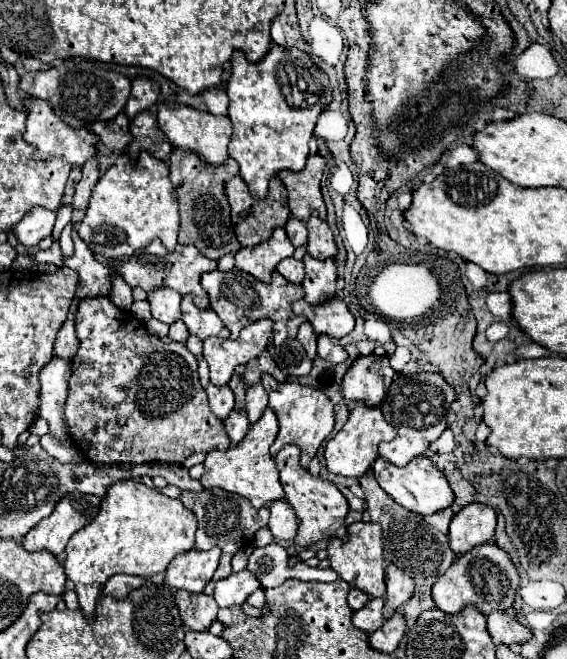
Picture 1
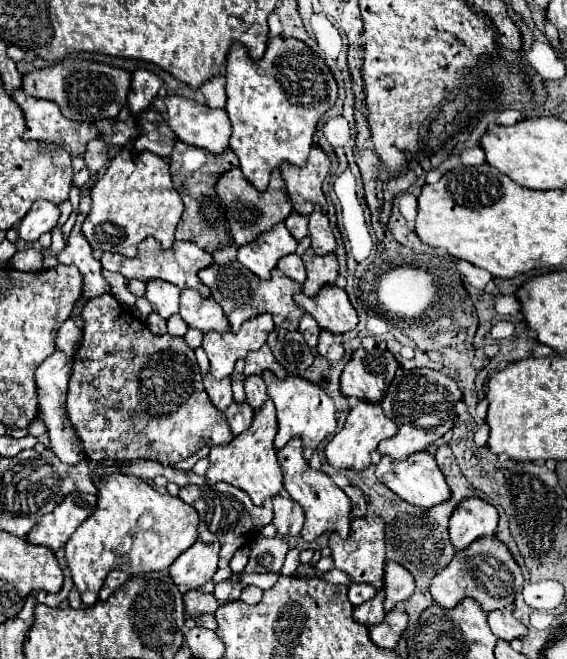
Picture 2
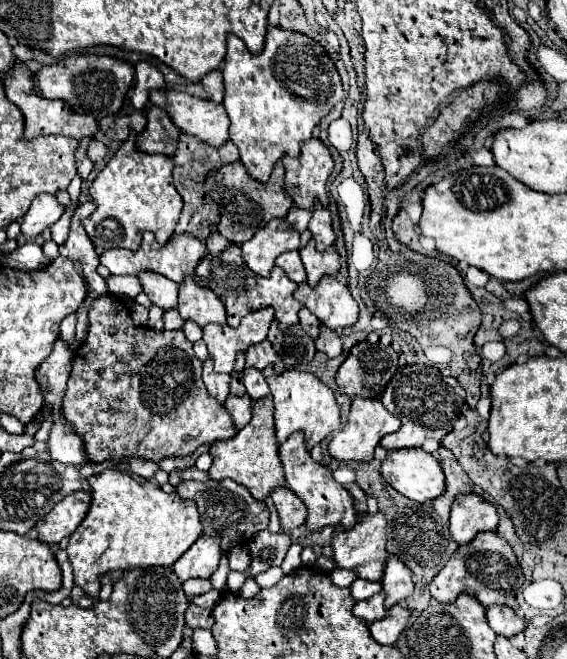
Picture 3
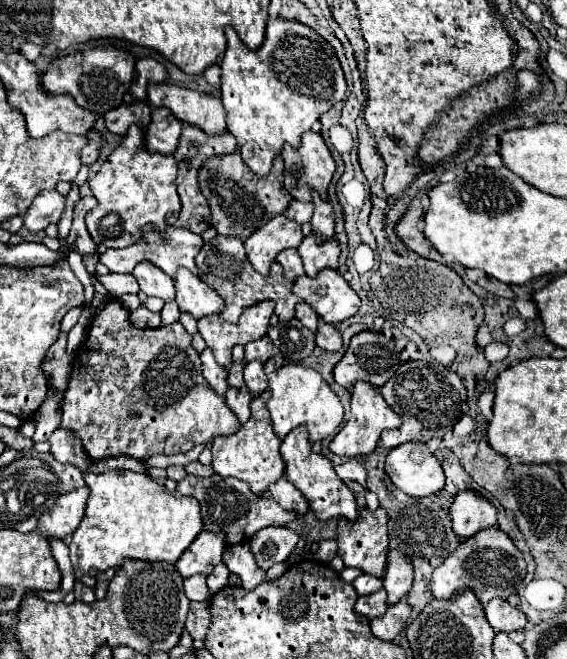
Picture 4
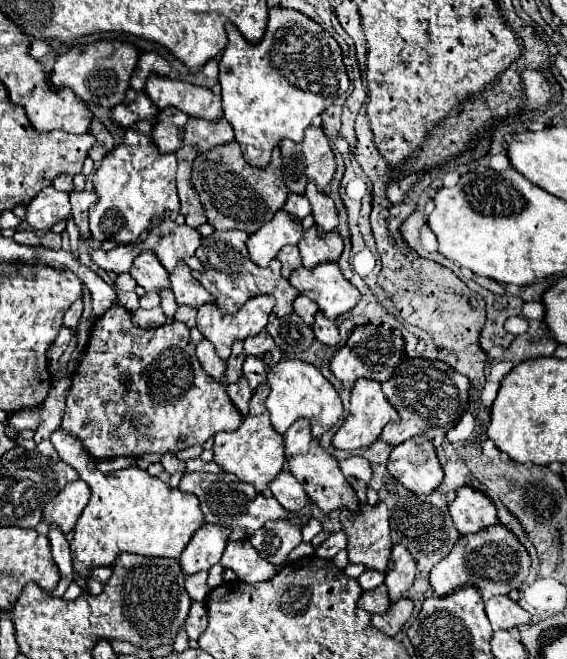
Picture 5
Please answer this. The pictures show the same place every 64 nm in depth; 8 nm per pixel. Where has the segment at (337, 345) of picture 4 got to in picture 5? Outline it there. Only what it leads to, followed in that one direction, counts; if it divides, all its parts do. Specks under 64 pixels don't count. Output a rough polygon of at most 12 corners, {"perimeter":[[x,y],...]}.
{"perimeter":[[314,316],[312,330],[322,344],[338,344],[336,322]]}

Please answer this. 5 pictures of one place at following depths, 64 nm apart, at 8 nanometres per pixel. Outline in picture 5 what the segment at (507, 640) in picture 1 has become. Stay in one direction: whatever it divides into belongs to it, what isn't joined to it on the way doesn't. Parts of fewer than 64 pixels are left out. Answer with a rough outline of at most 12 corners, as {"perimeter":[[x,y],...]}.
{"perimeter":[[492,596],[486,616],[492,628],[516,628],[530,614],[510,596]]}

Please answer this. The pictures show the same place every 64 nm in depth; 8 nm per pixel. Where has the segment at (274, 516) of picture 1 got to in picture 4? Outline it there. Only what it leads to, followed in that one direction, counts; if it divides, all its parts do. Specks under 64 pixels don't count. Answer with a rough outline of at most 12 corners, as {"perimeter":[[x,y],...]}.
{"perimeter":[[286,476],[270,486],[272,498],[298,514],[308,502]]}

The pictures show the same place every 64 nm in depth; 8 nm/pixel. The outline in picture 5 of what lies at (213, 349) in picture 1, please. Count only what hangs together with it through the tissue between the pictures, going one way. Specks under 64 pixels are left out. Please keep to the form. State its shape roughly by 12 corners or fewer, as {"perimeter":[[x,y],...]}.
{"perimeter":[[252,296],[224,316],[212,302],[198,308],[196,326],[226,360],[236,338],[266,328],[274,296]]}

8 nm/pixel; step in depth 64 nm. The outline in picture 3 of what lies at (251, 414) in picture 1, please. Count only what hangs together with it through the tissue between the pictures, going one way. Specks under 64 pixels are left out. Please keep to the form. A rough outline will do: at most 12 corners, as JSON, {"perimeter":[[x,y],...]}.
{"perimeter":[[258,368],[244,370],[244,386],[252,400],[268,394],[268,384]]}

